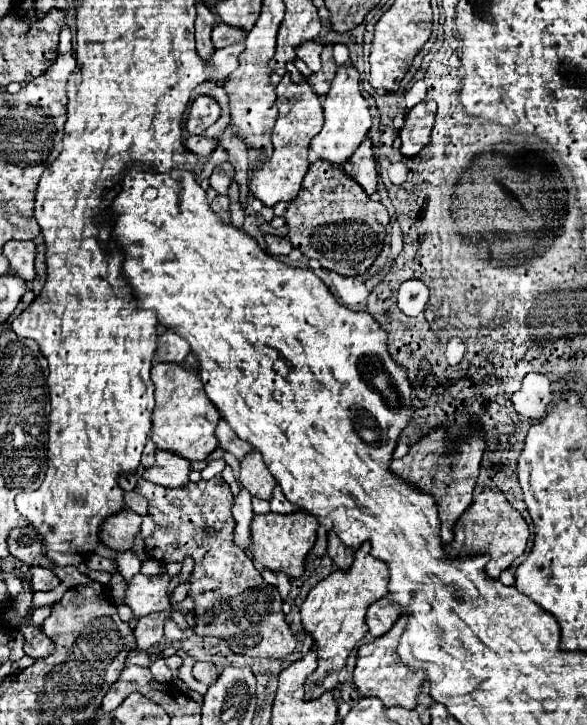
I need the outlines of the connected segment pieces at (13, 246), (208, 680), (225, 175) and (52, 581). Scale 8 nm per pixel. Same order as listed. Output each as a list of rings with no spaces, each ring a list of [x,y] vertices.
[[[9,241],[3,247],[3,255],[9,259],[11,269],[25,281],[35,277],[35,255],[37,243],[35,241]]]
[[[197,661],[193,665],[193,677],[205,685],[213,685],[217,681],[217,667],[213,663],[203,663],[203,661]]]
[[[225,161],[223,165],[219,165],[219,167],[213,171],[213,175],[209,177],[209,185],[211,185],[219,195],[227,195],[227,189],[229,189],[229,185],[231,185],[231,181],[233,181],[233,175],[235,175],[233,165],[231,165],[229,161]]]
[[[33,567],[31,571],[31,589],[33,591],[51,591],[59,585],[57,575],[47,567]]]

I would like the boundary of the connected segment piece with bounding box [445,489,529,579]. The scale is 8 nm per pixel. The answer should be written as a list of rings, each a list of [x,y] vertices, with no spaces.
[[[483,489],[469,509],[457,519],[453,527],[453,541],[445,545],[445,551],[453,557],[463,557],[471,553],[487,553],[491,561],[487,563],[487,575],[497,579],[501,571],[505,571],[513,559],[523,555],[529,541],[529,525],[525,519],[509,505],[505,495],[499,489]]]

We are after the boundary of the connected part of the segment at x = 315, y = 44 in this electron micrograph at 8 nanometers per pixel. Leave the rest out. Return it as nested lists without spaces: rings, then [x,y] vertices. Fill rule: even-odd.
[[[305,41],[301,47],[297,47],[297,57],[305,61],[305,65],[317,73],[321,69],[321,51],[323,45],[319,41]]]

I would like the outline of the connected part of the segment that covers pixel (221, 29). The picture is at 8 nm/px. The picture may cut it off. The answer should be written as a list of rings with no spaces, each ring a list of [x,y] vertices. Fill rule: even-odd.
[[[219,23],[219,25],[213,27],[213,43],[215,43],[217,49],[227,47],[227,45],[233,45],[233,43],[241,43],[245,37],[247,37],[245,31],[235,29],[235,27],[229,27],[225,23]]]

